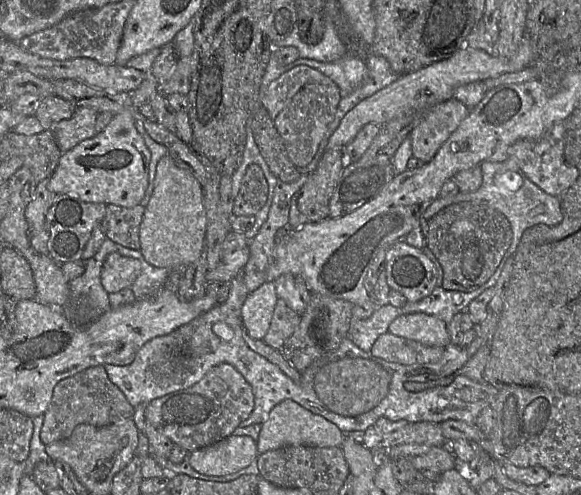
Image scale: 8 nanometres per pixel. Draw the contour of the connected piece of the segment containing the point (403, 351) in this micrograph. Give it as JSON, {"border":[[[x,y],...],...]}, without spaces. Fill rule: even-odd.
{"border":[[[390,332],[380,335],[369,351],[374,357],[403,365],[436,363],[445,347],[427,346]]]}

